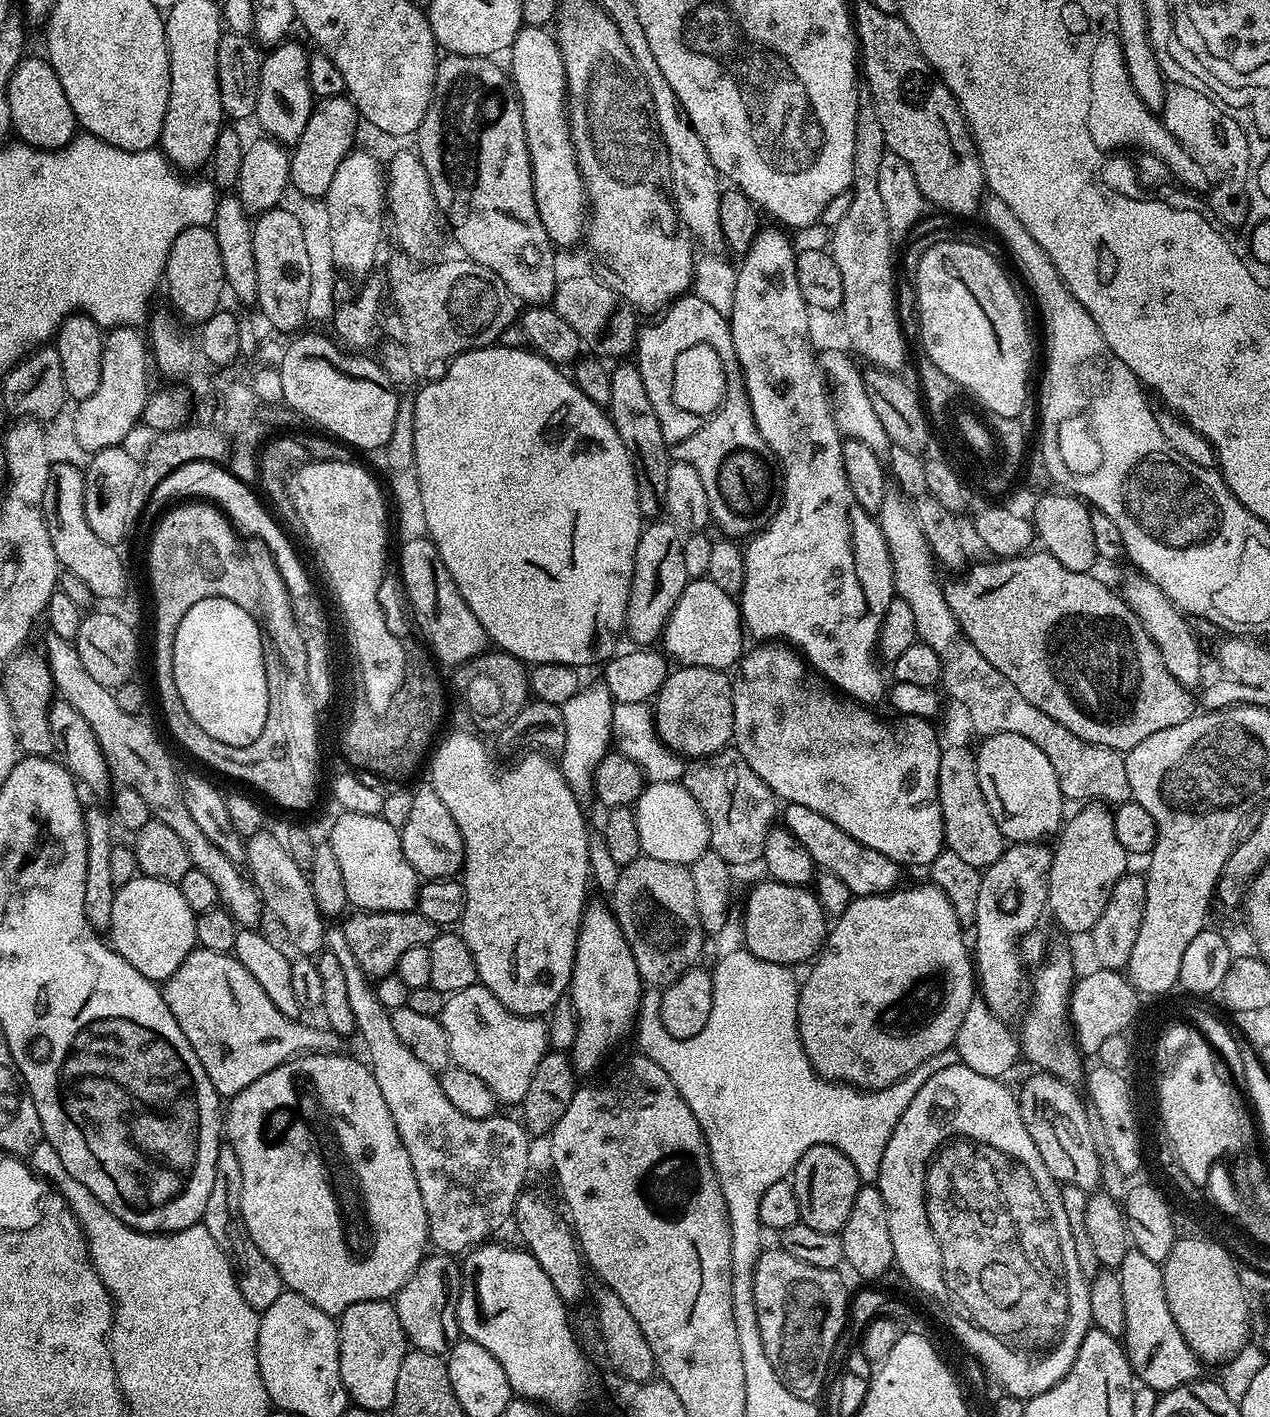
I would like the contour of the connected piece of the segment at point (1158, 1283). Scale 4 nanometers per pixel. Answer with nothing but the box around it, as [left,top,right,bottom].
[1118,1250,1202,1394]

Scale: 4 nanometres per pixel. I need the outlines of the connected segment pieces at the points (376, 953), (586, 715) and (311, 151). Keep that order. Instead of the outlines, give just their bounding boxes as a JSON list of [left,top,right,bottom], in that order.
[[341,909,440,980],[560,684,614,798],[290,95,358,198]]

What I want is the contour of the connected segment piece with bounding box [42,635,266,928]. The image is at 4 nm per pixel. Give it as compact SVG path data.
M49 635L42 649L48 661L48 669L52 675L52 687L59 699L70 702L86 722L90 722L90 730L94 730L94 738L98 738L98 746L102 746L102 754L108 763L111 779L119 787L129 788L138 794L150 806L152 819L166 822L178 838L182 838L186 846L186 854L190 854L190 862L194 868L202 870L210 882L218 890L218 901L234 917L240 928L256 928L259 920L266 916L266 909L258 890L251 879L237 864L237 861L226 858L202 829L194 823L190 810L184 801L184 789L181 777L176 777L176 768L172 765L172 756L160 736L144 721L134 714L126 714L126 710L118 707L116 693L113 689L102 686L102 682L94 682L90 674L82 666L82 658L78 658L75 647L69 641Z

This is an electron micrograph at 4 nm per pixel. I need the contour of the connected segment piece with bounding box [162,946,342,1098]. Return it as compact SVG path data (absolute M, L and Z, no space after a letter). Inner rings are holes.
M202 947L192 952L174 970L169 980L163 981L162 991L174 1022L182 1026L186 1042L198 1054L206 1078L221 1098L237 1096L250 1082L258 1082L262 1074L285 1064L301 1054L341 1051L342 1038L327 1026L315 1028L312 1024L299 1024L299 1019L282 1014L274 1002L270 1002L266 990L236 960L235 955L215 952Z

